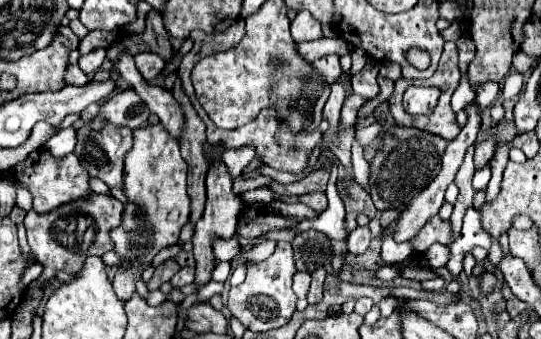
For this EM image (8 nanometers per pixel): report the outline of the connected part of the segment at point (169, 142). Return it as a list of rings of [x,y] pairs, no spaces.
[[[147,125],[139,127],[133,131],[135,135],[135,145],[131,153],[125,159],[125,177],[123,177],[123,191],[131,199],[129,205],[125,205],[125,215],[123,215],[123,227],[111,231],[111,237],[115,241],[115,253],[125,259],[125,263],[119,267],[119,273],[113,279],[113,289],[115,293],[127,301],[135,293],[135,279],[141,275],[145,265],[163,249],[169,245],[175,245],[179,241],[179,231],[187,223],[189,213],[191,213],[191,199],[187,195],[187,163],[181,157],[179,143],[177,139],[161,125]]]

